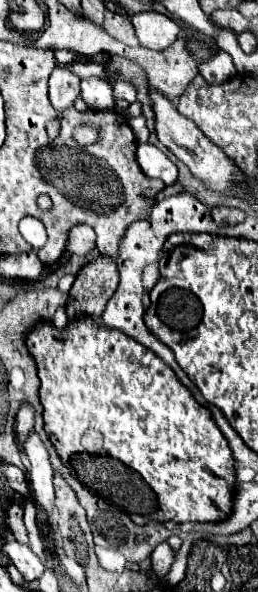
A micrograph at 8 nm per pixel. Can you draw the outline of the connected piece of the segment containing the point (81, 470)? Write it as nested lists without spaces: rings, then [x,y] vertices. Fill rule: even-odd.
[[[79,318],[79,322],[69,322],[63,330],[57,330],[49,322],[41,322],[39,326],[35,326],[31,330],[31,334],[27,334],[27,348],[37,362],[37,370],[39,370],[39,378],[41,378],[39,398],[41,398],[41,404],[43,404],[45,430],[49,432],[51,442],[53,442],[57,454],[61,456],[63,464],[93,494],[97,494],[99,498],[119,506],[123,512],[129,512],[129,518],[135,524],[147,524],[151,520],[155,520],[155,522],[175,522],[175,524],[183,524],[183,522],[221,522],[233,512],[233,494],[235,494],[235,482],[237,482],[235,480],[235,460],[233,460],[233,452],[229,450],[229,444],[225,442],[225,436],[221,434],[219,426],[215,424],[211,412],[191,396],[191,392],[177,380],[173,370],[169,366],[165,366],[165,362],[161,362],[161,358],[157,358],[151,350],[147,350],[145,346],[141,346],[139,342],[135,342],[133,338],[125,336],[119,330],[99,326],[93,318]],[[87,428],[95,428],[103,434],[103,450],[97,452],[97,454],[89,454],[81,444],[81,438],[87,432]]]

